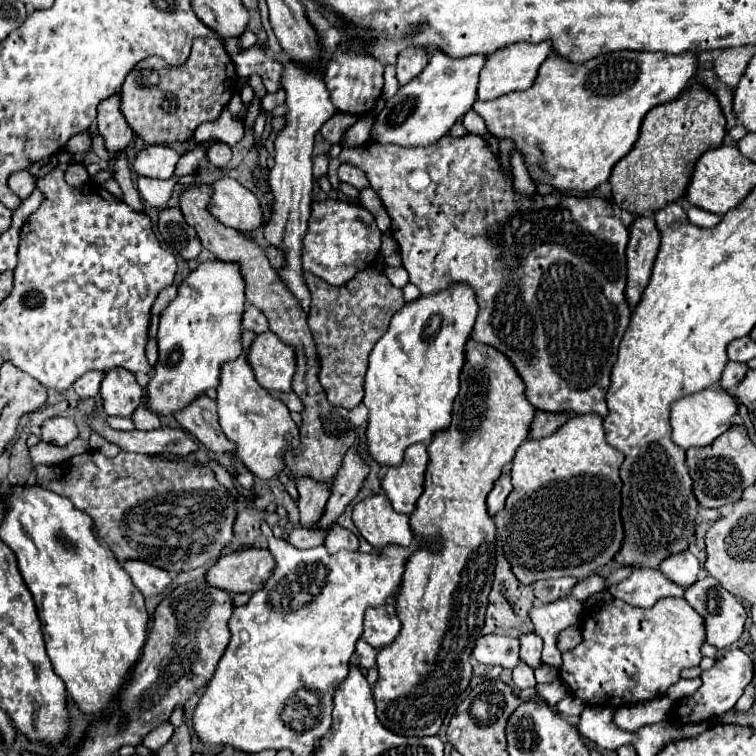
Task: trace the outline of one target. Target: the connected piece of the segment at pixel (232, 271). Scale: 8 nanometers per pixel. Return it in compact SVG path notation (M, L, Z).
M220 260L204 262L198 270L190 272L188 278L178 286L176 298L162 310L158 324L158 362L154 366L154 376L146 386L146 408L156 416L172 416L182 410L190 402L194 402L200 394L210 388L216 388L220 382L220 366L222 362L234 360L240 350L240 320L244 312L244 280L238 264L226 264Z

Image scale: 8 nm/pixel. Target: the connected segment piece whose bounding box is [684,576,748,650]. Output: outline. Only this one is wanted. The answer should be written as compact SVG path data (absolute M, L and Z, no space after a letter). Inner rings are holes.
M706 576L704 580L698 580L692 586L688 586L686 592L684 592L684 598L704 618L706 642L716 646L718 650L734 644L740 638L740 634L744 632L744 622L748 618L746 608L728 590L722 590L722 586L712 576Z

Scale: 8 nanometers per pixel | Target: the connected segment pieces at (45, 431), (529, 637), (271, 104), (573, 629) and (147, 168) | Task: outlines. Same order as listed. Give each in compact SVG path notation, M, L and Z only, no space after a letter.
M50 418L42 424L42 440L64 446L78 436L78 428L70 418Z
M528 632L528 634L522 634L520 638L520 658L536 668L540 664L540 652L542 652L542 638L538 638L538 634L534 632Z
M280 90L280 92L276 92L276 94L266 92L266 96L262 98L262 108L264 108L264 112L272 112L276 106L284 104L284 100L286 100L284 90Z
M570 626L566 630L562 630L562 634L558 634L557 646L564 653L576 647L581 642L581 631L578 626Z
M152 144L136 154L134 170L138 172L138 176L144 178L168 180L174 174L176 164L178 164L178 152L174 152L170 146Z

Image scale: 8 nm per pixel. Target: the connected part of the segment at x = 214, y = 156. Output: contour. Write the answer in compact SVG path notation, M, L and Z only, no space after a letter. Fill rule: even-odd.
M216 142L216 144L212 144L212 146L208 148L208 160L210 160L210 164L214 164L216 168L224 168L224 166L230 162L230 158L232 158L232 150L230 150L230 146L224 144L224 142Z

